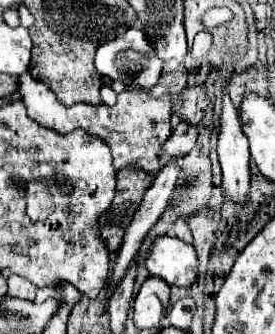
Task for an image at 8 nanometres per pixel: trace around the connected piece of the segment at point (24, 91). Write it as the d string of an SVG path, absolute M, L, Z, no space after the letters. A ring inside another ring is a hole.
M30 73L20 75L18 93L24 99L28 115L32 119L36 119L40 125L54 129L58 133L68 133L72 129L84 129L90 135L102 139L112 151L112 159L114 159L116 169L132 165L132 167L144 169L152 175L156 175L160 171L158 151L162 151L162 143L166 143L166 139L172 135L172 125L170 124L172 104L169 95L156 99L147 93L124 91L117 95L114 107L86 105L86 103L66 107L66 105L58 103L56 95L42 81L32 79ZM158 109L160 109L160 113L158 113Z

